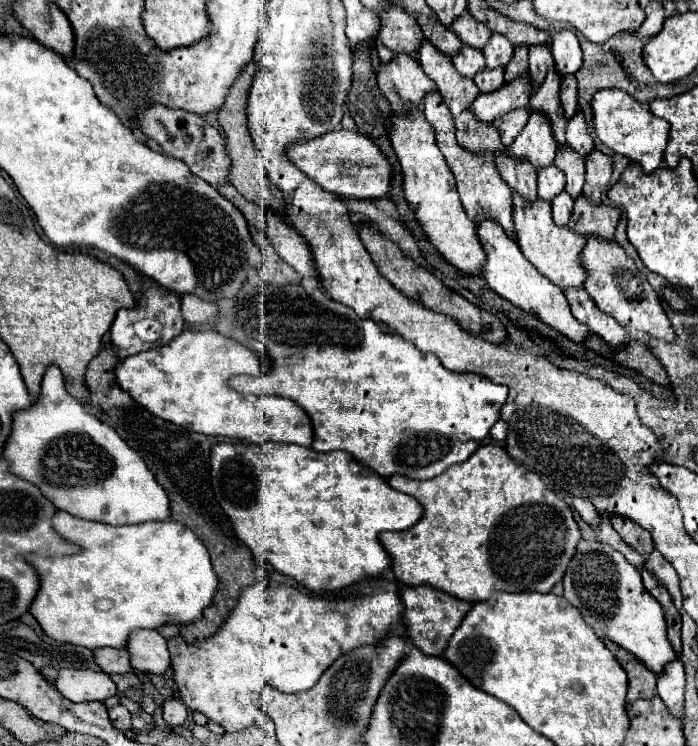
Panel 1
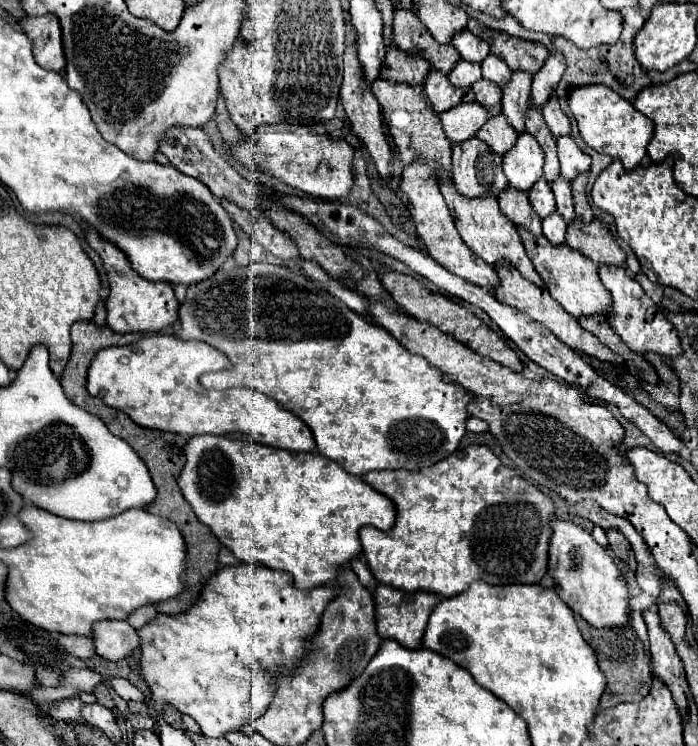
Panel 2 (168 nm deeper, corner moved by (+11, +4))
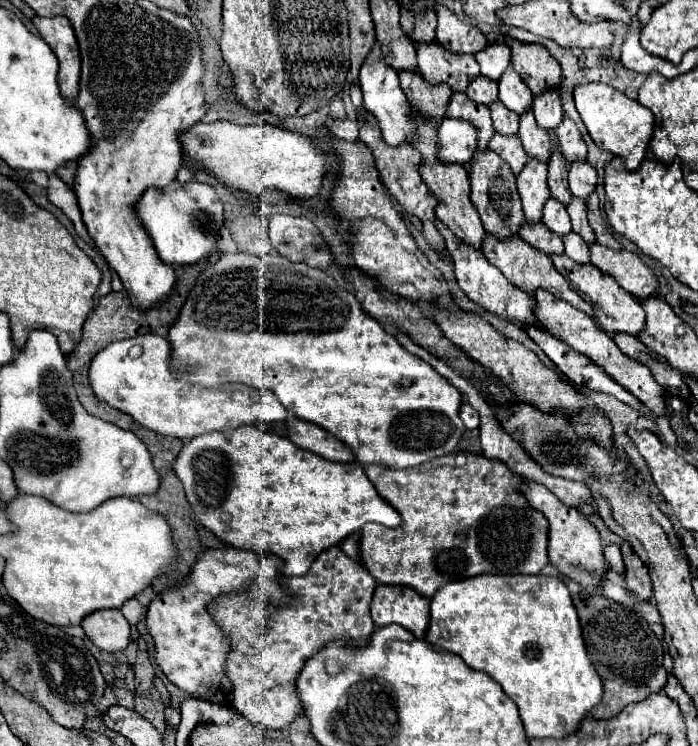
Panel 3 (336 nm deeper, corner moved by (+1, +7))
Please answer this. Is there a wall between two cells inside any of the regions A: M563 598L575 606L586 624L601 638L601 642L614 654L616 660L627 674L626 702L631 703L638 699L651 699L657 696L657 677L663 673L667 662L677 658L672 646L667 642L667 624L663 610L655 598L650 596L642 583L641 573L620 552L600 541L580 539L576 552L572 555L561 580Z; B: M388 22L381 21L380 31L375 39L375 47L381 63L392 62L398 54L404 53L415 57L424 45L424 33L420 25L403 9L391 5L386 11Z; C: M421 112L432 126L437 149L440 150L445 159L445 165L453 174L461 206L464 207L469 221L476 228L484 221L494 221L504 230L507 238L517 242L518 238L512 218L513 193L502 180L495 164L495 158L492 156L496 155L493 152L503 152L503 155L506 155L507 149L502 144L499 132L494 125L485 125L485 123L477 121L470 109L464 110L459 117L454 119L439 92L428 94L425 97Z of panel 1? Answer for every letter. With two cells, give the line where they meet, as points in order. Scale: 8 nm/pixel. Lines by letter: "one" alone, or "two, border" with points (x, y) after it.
A: two, border (601, 639), (607, 637), (616, 644), (621, 645), (633, 653), (657, 676)
B: one
C: two, border (455, 119), (454, 137), (457, 143), (469, 152), (488, 152), (491, 155)

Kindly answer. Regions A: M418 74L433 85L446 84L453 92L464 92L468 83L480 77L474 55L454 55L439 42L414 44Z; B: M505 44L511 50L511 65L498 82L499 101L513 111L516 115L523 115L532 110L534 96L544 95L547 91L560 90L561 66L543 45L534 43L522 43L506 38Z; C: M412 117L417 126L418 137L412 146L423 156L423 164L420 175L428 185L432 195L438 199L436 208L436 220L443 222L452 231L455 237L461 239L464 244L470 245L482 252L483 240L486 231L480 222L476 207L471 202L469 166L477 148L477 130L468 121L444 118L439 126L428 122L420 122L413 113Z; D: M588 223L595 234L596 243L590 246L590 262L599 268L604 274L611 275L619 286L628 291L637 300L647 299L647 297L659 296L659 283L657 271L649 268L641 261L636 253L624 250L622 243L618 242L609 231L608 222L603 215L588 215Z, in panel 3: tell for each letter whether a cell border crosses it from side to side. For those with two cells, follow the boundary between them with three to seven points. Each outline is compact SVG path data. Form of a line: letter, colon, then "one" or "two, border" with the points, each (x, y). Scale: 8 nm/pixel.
A: one
B: two, border (509, 66), (522, 80), (534, 95)
C: two, border (438, 126), (435, 137), (438, 149), (435, 155), (445, 164), (457, 164), (468, 167)
D: two, border (596, 243), (603, 244), (610, 249), (623, 250)

